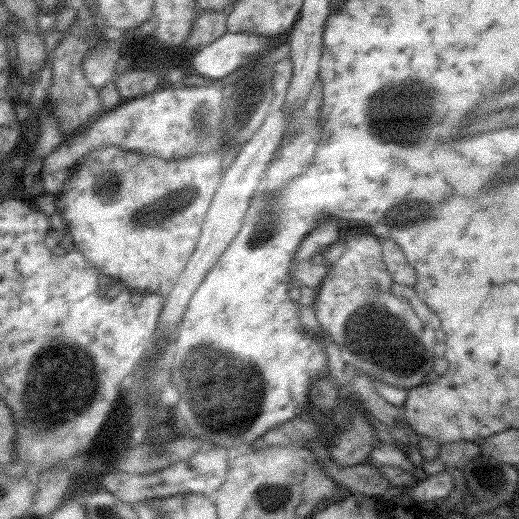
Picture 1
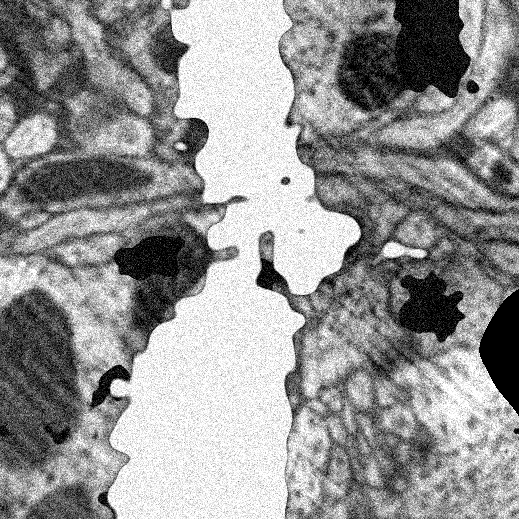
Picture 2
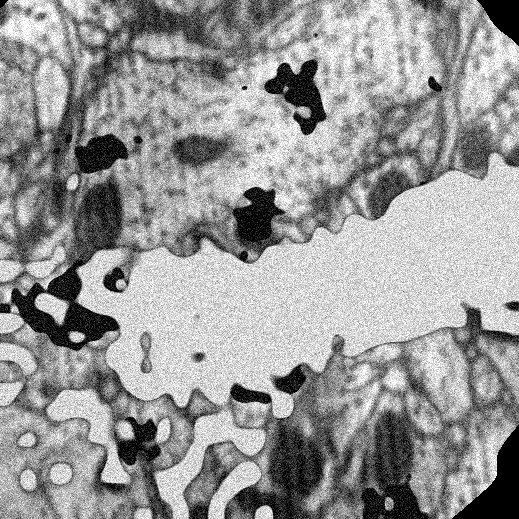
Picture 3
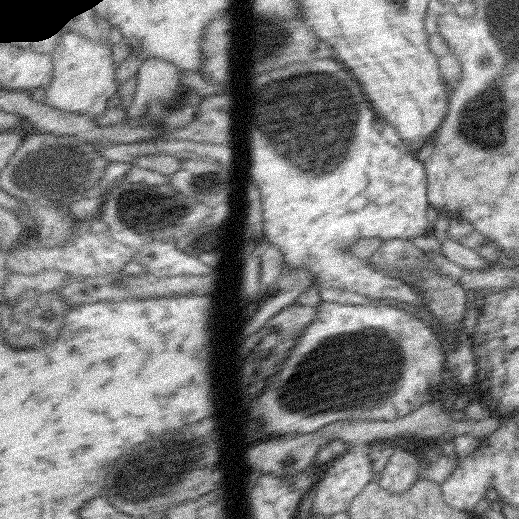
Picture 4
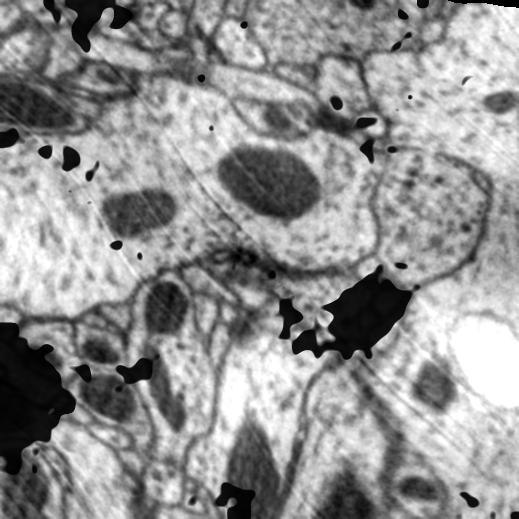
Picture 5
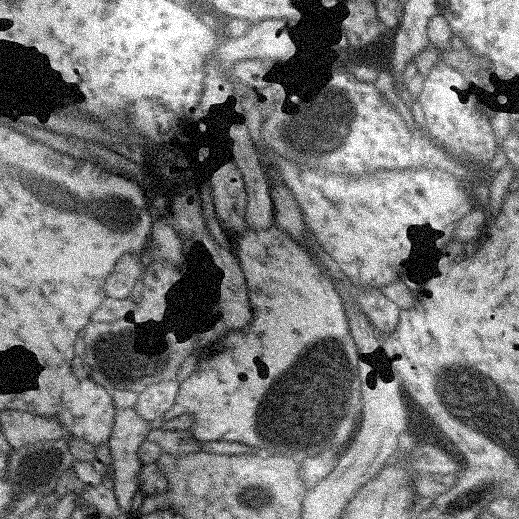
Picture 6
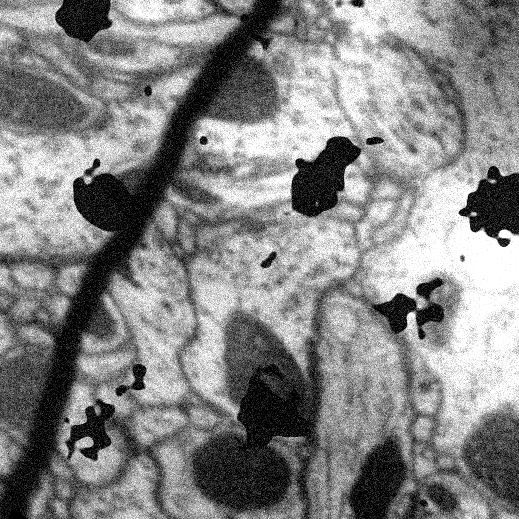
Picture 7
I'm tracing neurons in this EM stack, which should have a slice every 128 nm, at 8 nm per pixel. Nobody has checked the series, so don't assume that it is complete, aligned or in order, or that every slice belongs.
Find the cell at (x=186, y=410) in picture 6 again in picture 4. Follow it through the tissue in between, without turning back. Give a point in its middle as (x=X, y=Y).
(x=305, y=134)

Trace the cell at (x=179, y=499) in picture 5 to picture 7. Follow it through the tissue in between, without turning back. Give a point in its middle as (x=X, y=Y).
(x=151, y=425)

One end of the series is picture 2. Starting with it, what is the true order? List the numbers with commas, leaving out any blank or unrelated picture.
2, 1, 6, 4, 7, 5, 3

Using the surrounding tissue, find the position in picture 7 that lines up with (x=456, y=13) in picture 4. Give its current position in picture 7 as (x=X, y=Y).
(x=432, y=459)

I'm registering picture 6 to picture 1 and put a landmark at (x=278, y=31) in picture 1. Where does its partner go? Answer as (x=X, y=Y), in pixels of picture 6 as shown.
(x=243, y=28)

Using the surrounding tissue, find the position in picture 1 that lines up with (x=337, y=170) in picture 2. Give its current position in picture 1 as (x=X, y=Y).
(x=166, y=380)

